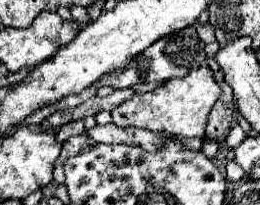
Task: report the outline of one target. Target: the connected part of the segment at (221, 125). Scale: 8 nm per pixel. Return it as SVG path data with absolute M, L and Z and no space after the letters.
M216 77L216 81L222 87L222 97L216 101L214 109L210 111L210 121L208 121L208 127L206 127L206 135L210 139L220 141L232 125L236 105L234 105L234 95L230 91L230 85L226 85L222 77Z

